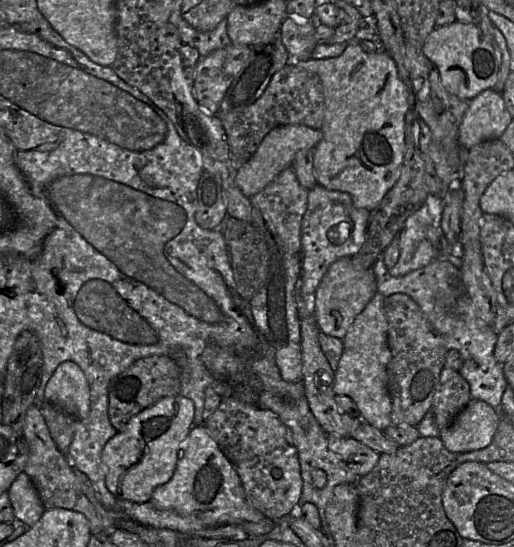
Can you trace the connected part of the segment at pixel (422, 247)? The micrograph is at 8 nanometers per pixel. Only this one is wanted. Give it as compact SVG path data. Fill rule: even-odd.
M424 203L405 221L398 234L400 253L396 264L388 269L391 276L399 277L422 268L438 257L438 249L427 238L432 218Z

